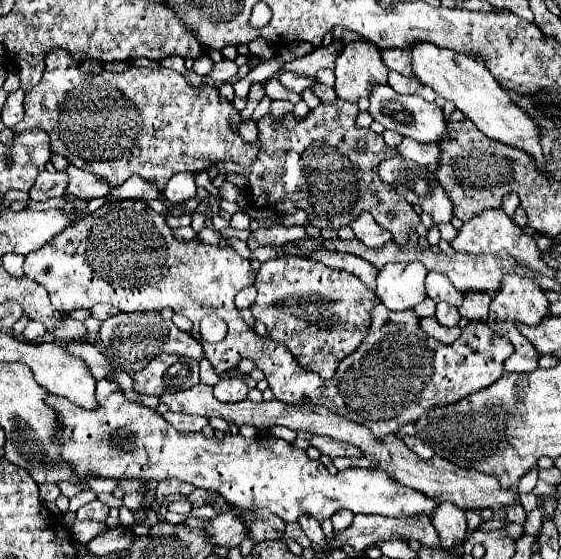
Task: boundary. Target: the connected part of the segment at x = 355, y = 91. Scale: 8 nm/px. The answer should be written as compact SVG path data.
M350 42L344 46L336 62L334 92L338 98L358 102L370 96L372 86L386 84L388 70L378 58L378 48L372 42Z

